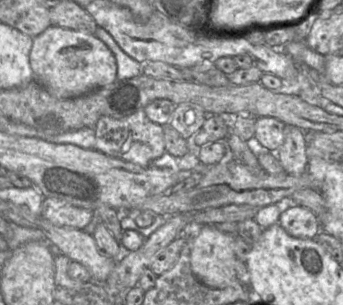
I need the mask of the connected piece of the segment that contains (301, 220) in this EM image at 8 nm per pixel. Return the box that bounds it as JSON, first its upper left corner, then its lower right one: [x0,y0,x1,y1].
[278,206,320,239]

